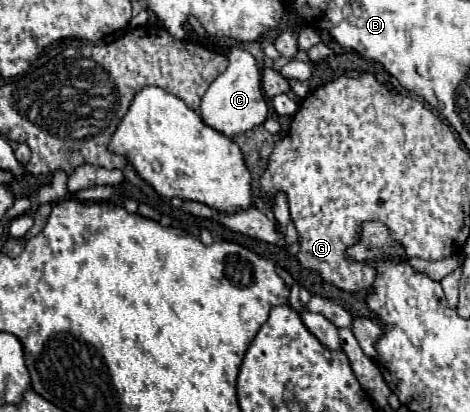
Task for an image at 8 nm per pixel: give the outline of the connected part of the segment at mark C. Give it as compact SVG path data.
M219 48L229 60L229 66L225 72L221 72L215 82L209 86L205 92L201 106L199 106L199 116L203 122L221 132L227 138L233 138L237 134L243 134L255 126L261 126L267 118L267 100L261 90L261 76L255 64L255 58L243 50L243 48Z

